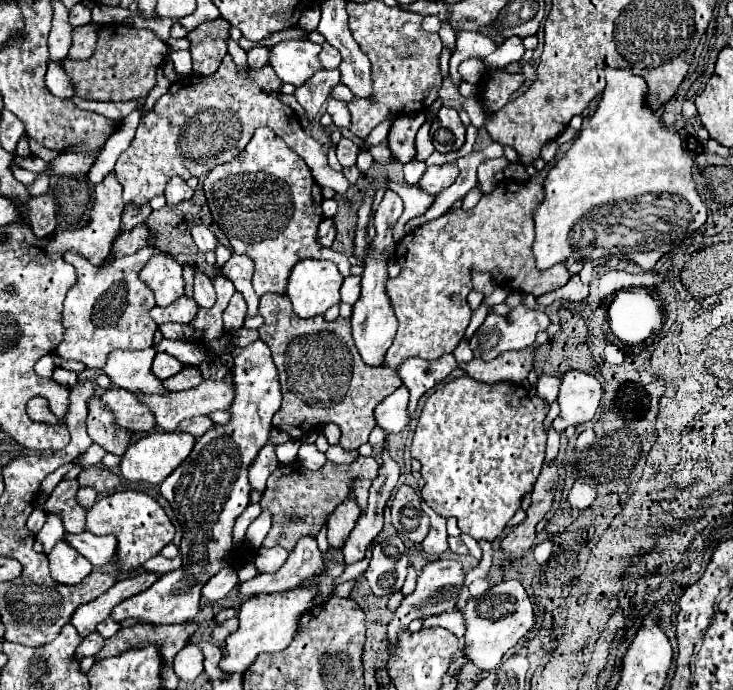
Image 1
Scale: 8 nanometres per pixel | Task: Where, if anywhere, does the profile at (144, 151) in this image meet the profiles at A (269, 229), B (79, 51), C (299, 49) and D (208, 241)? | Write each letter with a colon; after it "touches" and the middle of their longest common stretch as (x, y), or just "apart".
A: touches (293, 151)
B: apart
C: touches (274, 71)
D: apart

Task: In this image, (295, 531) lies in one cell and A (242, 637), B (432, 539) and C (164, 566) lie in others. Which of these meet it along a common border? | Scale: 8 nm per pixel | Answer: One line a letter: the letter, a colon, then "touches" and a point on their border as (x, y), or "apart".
A: apart
B: apart
C: apart

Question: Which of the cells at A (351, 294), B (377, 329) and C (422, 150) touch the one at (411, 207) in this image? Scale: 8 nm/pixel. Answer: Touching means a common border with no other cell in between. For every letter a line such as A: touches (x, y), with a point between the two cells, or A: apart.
A: apart
B: touches (400, 215)
C: apart

